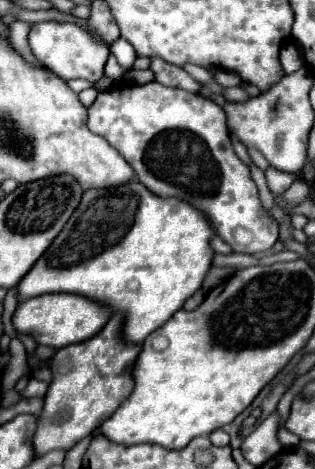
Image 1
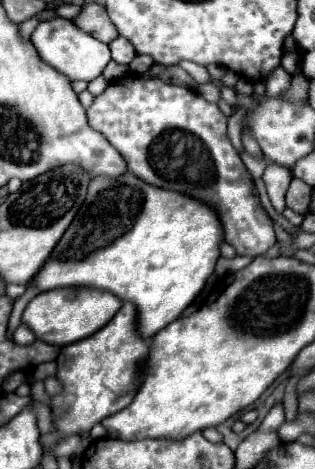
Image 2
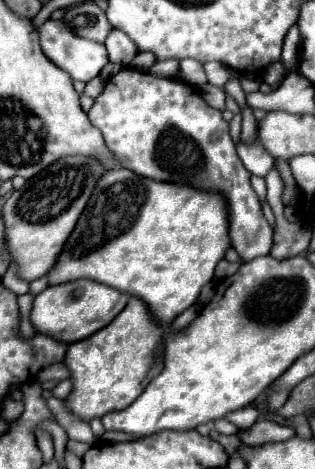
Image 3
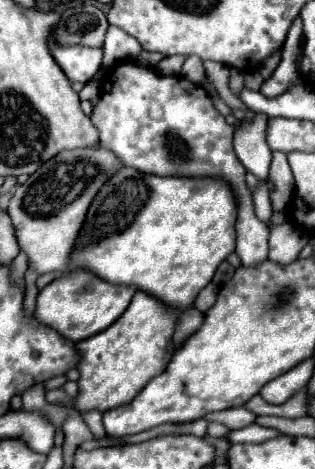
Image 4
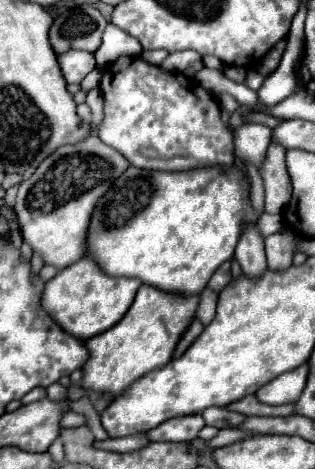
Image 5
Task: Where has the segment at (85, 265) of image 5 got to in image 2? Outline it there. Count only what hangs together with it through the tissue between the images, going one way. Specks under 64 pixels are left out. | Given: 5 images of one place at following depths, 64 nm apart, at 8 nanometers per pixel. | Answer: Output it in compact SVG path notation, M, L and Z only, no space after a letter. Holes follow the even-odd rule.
M54 288L40 292L24 310L22 322L36 334L36 338L44 342L52 342L56 346L66 346L78 340L84 340L106 326L114 314L120 310L122 300L112 292L104 292L98 288Z

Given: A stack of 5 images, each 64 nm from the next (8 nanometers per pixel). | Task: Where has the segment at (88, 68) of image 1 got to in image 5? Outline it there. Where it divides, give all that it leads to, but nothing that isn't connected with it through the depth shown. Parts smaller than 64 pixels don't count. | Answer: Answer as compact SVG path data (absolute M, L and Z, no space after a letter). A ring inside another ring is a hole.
M66 52L70 58L58 56L58 64L64 72L64 80L68 84L80 84L86 74L90 74L96 68L94 54L90 52Z

